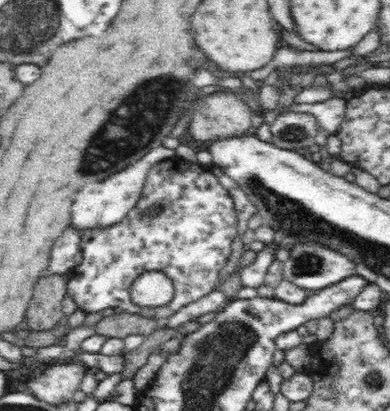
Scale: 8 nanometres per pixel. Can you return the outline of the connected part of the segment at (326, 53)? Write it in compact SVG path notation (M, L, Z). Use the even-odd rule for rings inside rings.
M284 46L276 49L274 58L258 70L252 70L250 77L254 80L265 79L272 71L278 68L302 67L305 65L330 65L351 56L352 48L346 50L301 50Z

